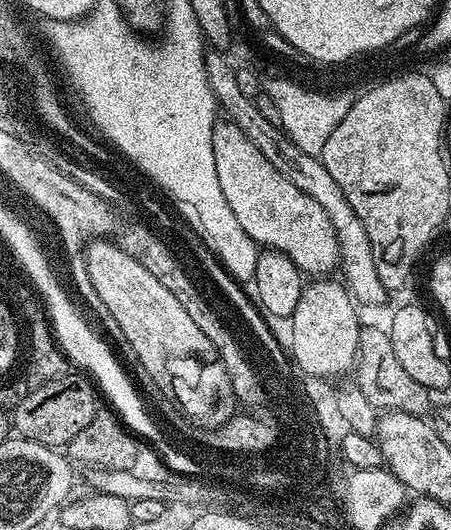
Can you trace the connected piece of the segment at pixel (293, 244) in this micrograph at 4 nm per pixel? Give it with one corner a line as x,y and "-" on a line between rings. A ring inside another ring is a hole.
219,121
212,133
214,164
217,165
217,181
221,181
221,193
233,209
233,217
241,224
241,229
253,237
260,248
280,251
297,265
307,277
327,277
331,270
340,266
339,242
329,221
329,213
313,201
293,181
277,173
277,165
268,161
249,141
249,137
230,121

